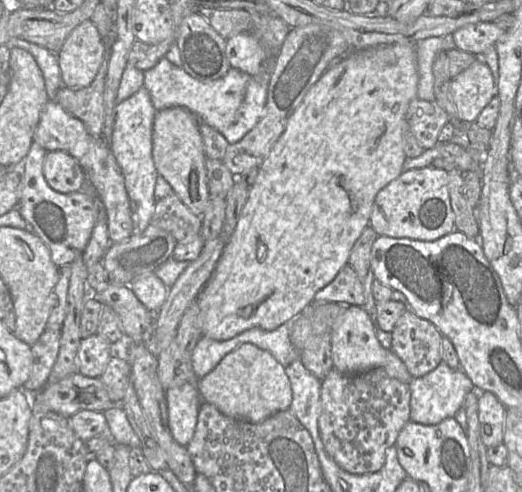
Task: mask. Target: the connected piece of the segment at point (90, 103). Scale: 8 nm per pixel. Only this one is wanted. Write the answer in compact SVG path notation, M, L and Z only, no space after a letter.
M107 45L107 53L89 86L71 89L63 85L55 97L64 110L81 120L88 132L96 138L102 138L105 121L104 90L109 53L110 46Z

